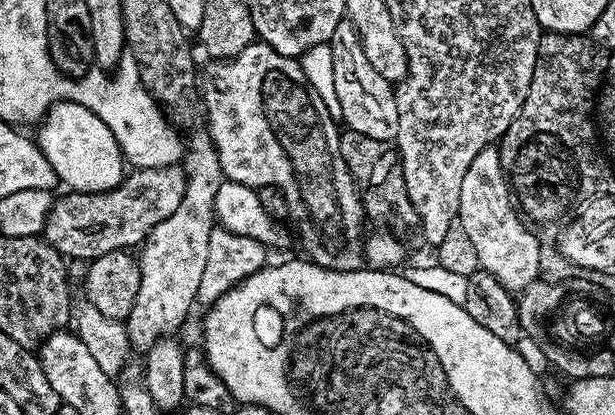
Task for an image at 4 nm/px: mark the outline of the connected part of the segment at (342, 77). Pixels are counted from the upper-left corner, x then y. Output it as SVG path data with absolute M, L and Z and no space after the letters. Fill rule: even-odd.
M344 21L339 24L334 31L331 46L335 94L342 110L344 126L384 143L396 140L399 133L399 109L394 84L375 73L374 66L367 61L367 54L363 53L361 39L352 23Z

